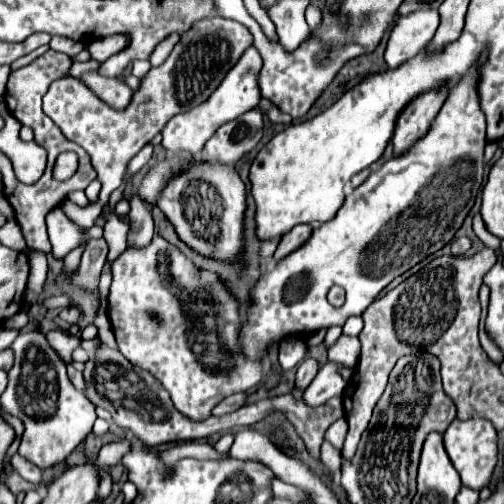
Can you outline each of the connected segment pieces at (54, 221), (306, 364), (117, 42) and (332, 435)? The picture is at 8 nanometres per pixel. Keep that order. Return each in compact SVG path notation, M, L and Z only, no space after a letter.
M55 208L47 214L47 228L49 228L49 240L51 240L51 254L57 260L63 260L71 250L87 244L87 230L75 226L71 220L67 220L65 212L61 208Z
M307 356L307 358L305 358L305 360L299 364L299 368L297 368L295 386L297 386L297 388L307 388L307 386L311 384L311 380L315 378L317 370L319 370L319 362L317 362L315 358Z
M109 36L109 38L99 38L87 44L87 52L91 54L91 60L103 62L109 56L113 56L113 52L119 52L121 48L127 46L127 36Z
M343 417L330 425L325 433L325 439L341 452L347 432L348 423Z

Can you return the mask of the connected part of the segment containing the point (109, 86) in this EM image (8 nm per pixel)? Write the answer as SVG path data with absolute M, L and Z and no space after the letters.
M87 72L81 78L101 100L105 100L111 108L115 110L123 110L127 108L127 104L131 104L133 98L133 90L123 82L123 80L115 80L115 78L105 78L97 72Z

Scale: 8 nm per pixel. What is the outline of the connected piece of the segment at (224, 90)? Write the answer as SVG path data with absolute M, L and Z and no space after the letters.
M251 46L247 48L247 52L241 56L241 60L227 72L227 76L223 78L223 84L199 106L181 112L179 116L173 116L165 128L163 128L163 146L167 152L191 152L191 154L199 154L205 146L205 142L211 138L211 134L215 134L215 130L235 118L239 118L241 114L245 114L247 110L253 110L259 106L261 102L261 92L259 92L259 72L261 72L261 56L259 52Z

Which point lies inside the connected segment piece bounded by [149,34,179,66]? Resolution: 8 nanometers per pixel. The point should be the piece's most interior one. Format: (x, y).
(164, 48)

